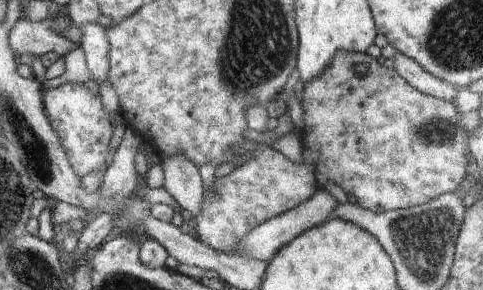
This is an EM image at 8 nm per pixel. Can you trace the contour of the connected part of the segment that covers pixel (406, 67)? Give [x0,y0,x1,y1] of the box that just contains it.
[393,52,459,102]

